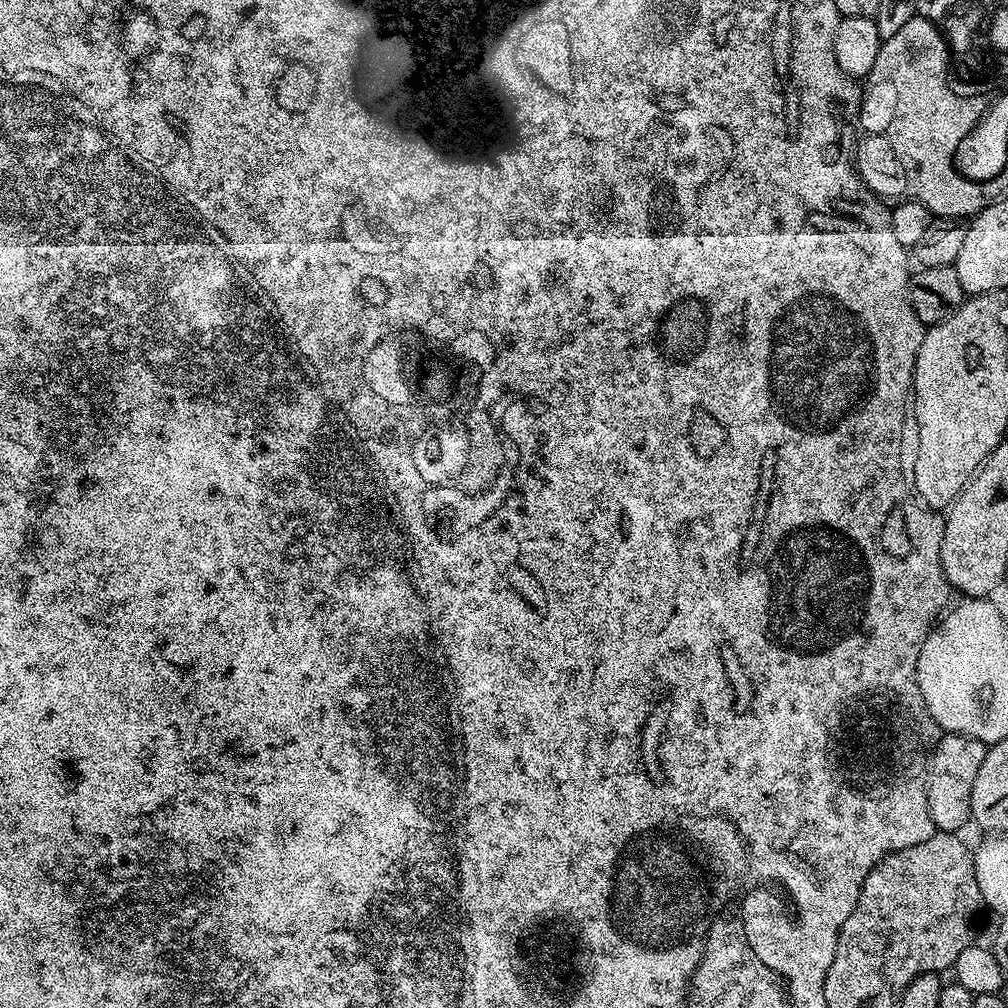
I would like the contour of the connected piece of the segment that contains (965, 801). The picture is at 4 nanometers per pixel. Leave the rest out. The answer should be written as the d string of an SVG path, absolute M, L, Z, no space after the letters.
M941 735L932 749L928 766L928 809L937 832L959 833L959 828L970 824L974 782L978 769L986 758L988 748L978 738L969 736Z

